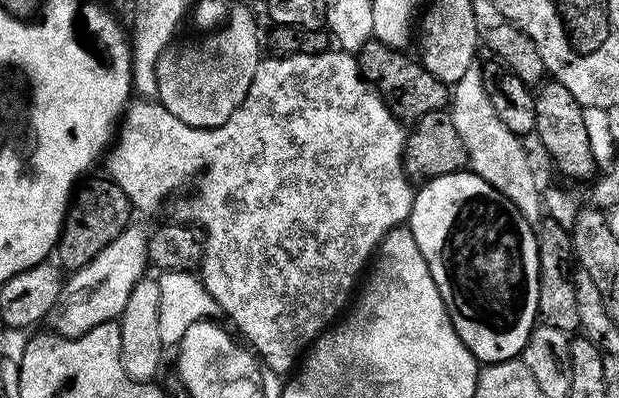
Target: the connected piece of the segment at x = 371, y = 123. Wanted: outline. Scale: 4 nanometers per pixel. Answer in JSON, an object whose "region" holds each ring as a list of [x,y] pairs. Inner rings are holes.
{"region":[[[331,48],[319,54],[266,56],[259,61],[256,76],[252,76],[252,88],[248,88],[244,104],[240,104],[240,108],[236,108],[236,112],[232,112],[232,116],[224,120],[224,124],[213,126],[211,130],[198,130],[192,124],[186,124],[184,120],[176,120],[176,116],[172,116],[172,112],[168,112],[157,100],[131,101],[120,119],[116,137],[109,147],[110,159],[107,160],[106,166],[110,169],[109,181],[124,188],[124,196],[128,196],[135,211],[156,209],[181,182],[188,181],[201,166],[206,169],[198,182],[198,203],[190,202],[186,206],[187,212],[194,214],[193,221],[200,227],[206,244],[200,267],[202,285],[215,298],[221,313],[225,316],[227,314],[234,321],[233,329],[253,347],[265,369],[286,376],[299,365],[304,351],[314,339],[347,309],[359,285],[358,273],[367,269],[386,233],[403,225],[410,217],[416,190],[415,187],[410,187],[412,182],[404,165],[408,134],[402,129],[403,123],[386,107],[386,101],[359,74],[358,60],[353,53]]]}

